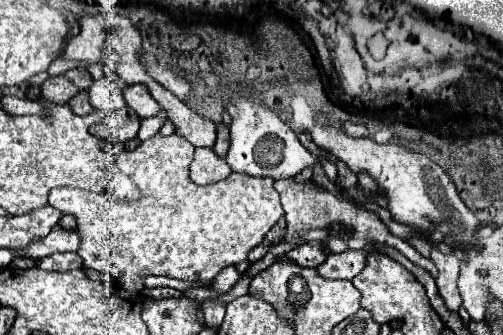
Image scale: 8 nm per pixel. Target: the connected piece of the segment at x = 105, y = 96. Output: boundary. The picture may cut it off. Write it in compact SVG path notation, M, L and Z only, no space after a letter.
M110 77L94 81L92 87L88 89L88 97L90 97L90 105L102 113L110 113L110 111L122 109L126 105L122 87L118 87L116 81Z

